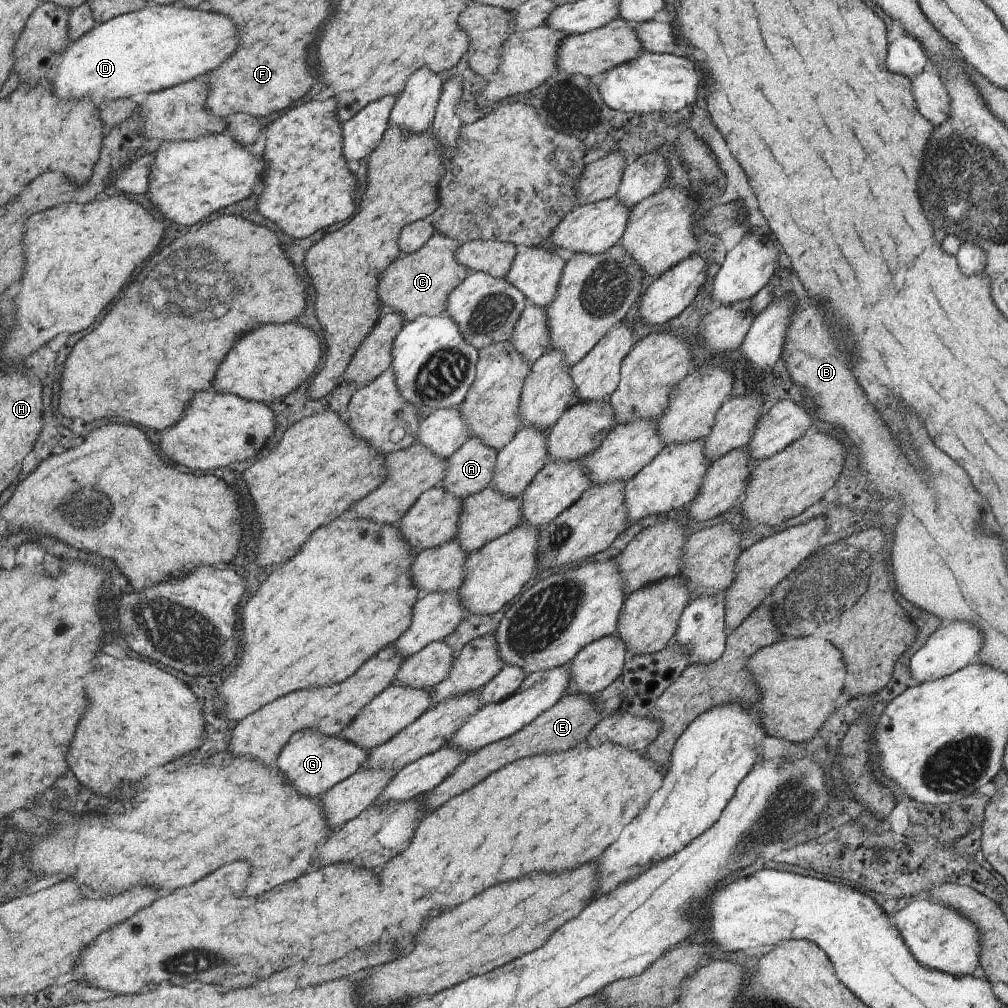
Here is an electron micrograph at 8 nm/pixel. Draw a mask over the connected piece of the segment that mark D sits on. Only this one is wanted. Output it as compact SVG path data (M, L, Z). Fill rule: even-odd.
M172 5L146 6L139 11L118 15L114 19L97 23L77 41L70 42L63 58L48 79L53 93L64 102L78 102L84 97L96 102L116 98L130 98L136 94L150 94L187 83L204 76L206 72L224 64L238 46L236 24L216 12L204 12L204 8Z

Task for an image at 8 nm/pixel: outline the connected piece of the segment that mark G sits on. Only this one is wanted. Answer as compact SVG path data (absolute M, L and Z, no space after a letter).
M305 728L291 736L290 742L280 751L275 766L285 774L287 781L292 783L297 791L309 797L321 797L335 784L360 770L368 760L369 754L370 750L364 750L360 745L342 736L328 736L318 729Z

